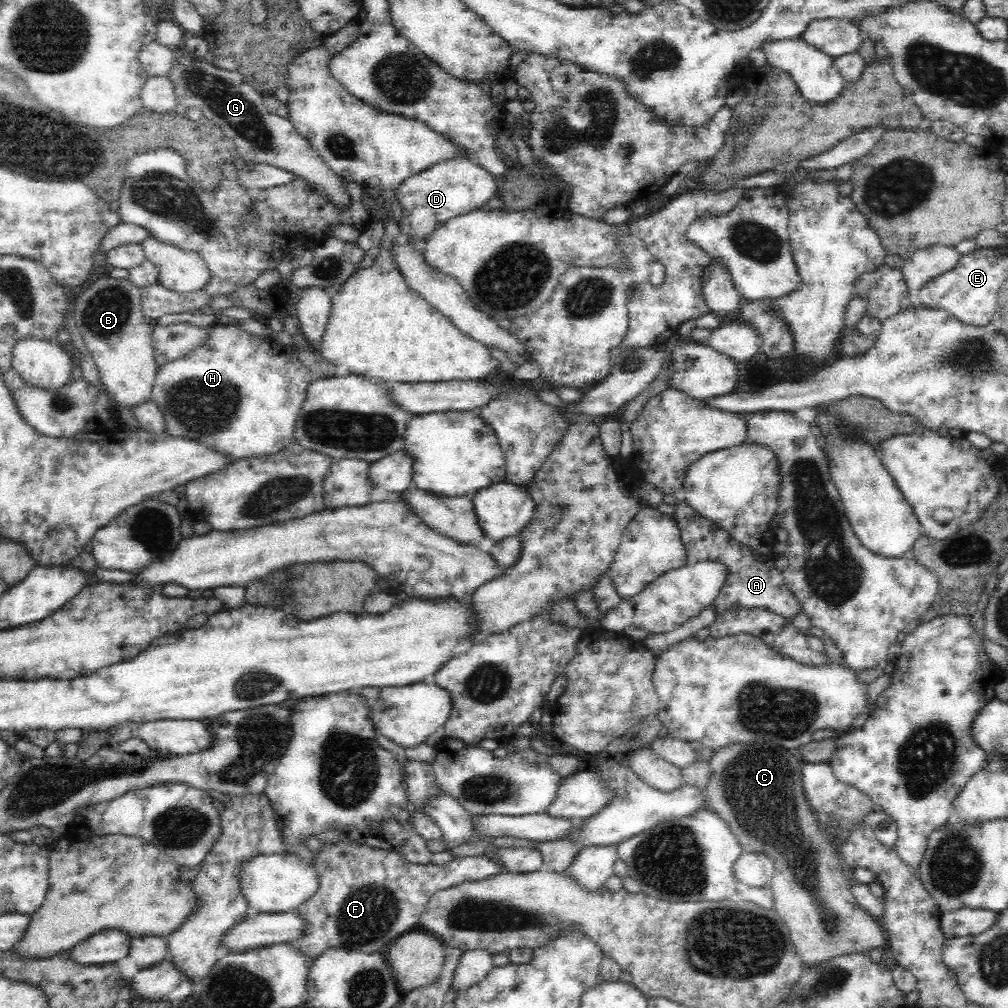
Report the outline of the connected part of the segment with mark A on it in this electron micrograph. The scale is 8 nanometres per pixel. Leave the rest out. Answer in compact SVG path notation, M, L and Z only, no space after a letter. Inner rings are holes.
M683 497L679 498L674 507L673 519L681 530L681 540L688 553L688 565L694 565L702 560L718 560L727 566L726 584L720 589L714 602L718 614L730 608L767 608L791 620L798 612L803 612L796 597L786 588L783 572L774 567L772 558L755 553L748 546L733 540L728 531L692 510Z

